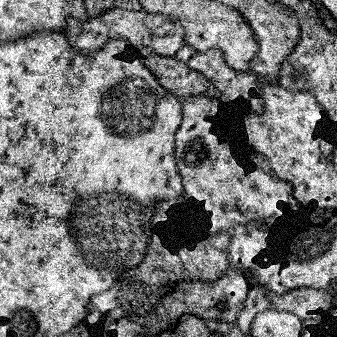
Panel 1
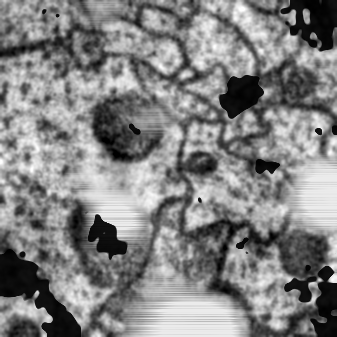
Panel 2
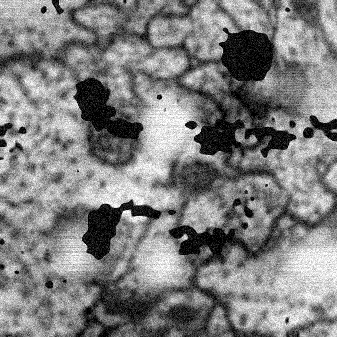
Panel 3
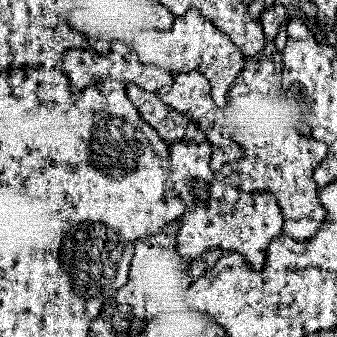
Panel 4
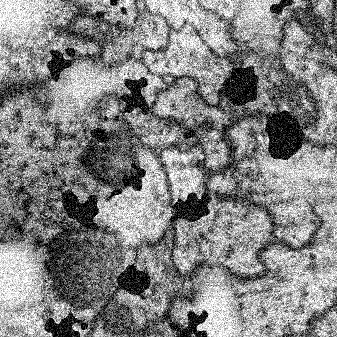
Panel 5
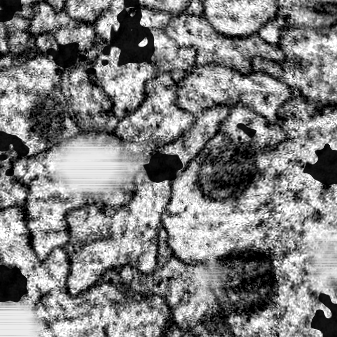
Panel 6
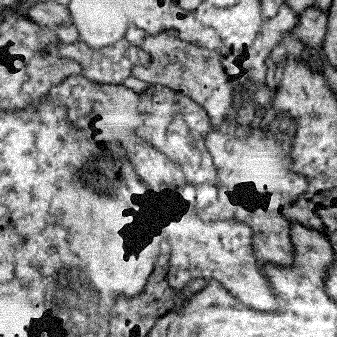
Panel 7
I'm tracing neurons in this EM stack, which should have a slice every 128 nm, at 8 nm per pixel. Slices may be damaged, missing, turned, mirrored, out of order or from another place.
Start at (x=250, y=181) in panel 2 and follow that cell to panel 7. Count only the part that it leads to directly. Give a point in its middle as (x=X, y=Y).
(x=216, y=250)

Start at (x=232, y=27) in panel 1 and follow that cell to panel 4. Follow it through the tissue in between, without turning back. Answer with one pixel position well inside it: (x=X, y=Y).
(x=194, y=44)

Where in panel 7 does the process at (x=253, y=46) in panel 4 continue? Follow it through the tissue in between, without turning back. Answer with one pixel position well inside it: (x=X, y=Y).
(x=146, y=6)

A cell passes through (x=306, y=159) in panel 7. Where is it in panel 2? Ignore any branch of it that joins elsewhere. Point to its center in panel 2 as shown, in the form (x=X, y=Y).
(x=321, y=75)

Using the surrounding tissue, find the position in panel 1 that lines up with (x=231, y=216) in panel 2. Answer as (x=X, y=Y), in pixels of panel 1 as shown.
(x=224, y=228)

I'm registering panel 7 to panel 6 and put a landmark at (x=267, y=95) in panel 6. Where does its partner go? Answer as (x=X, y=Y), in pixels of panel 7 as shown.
(x=79, y=86)

